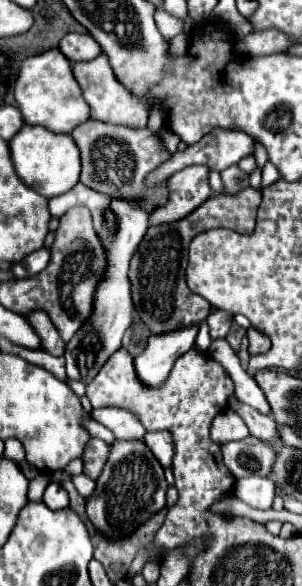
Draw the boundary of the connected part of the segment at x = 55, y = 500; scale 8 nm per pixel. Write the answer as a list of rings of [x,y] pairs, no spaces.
[[[50,482],[48,488],[44,490],[44,504],[48,508],[52,508],[52,510],[66,508],[68,506],[68,494],[66,494],[66,490],[60,484]]]

